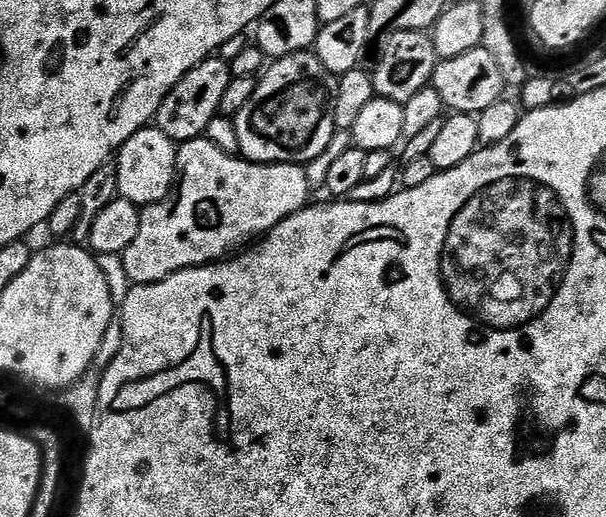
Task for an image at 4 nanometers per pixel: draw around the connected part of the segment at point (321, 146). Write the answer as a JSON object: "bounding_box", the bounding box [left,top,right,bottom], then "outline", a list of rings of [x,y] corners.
{"bounding_box":[236,52,338,167],"outline":[[[313,52],[277,58],[255,84],[252,108],[241,109],[236,114],[241,156],[256,165],[306,167],[317,162],[328,153],[336,132],[334,100],[337,94],[338,78],[326,70]]]}

